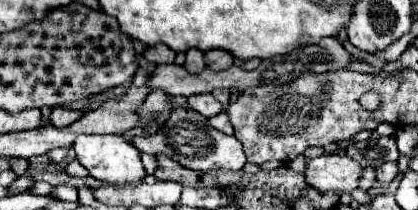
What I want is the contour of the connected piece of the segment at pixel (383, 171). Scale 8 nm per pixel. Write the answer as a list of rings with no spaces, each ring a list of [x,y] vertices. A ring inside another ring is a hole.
[[[384,163],[376,169],[376,183],[388,185],[396,175],[398,175],[398,165],[396,163]]]

